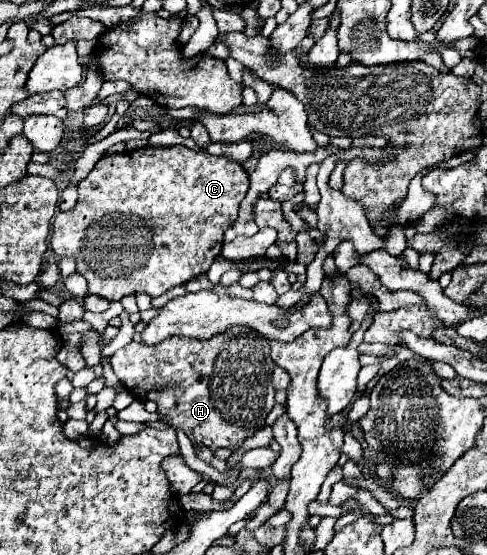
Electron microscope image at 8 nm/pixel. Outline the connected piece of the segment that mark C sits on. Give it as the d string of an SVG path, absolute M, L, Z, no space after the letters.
M172 145L172 147L142 147L142 149L134 149L134 151L124 151L118 155L110 155L110 157L102 157L96 167L90 171L90 175L86 179L82 179L78 183L78 201L74 205L74 209L70 211L60 211L54 217L52 223L52 239L50 239L50 247L54 253L58 253L60 257L74 257L78 273L88 281L88 291L94 295L100 295L108 301L120 301L124 295L138 295L138 293L146 293L150 297L158 297L164 291L188 283L190 279L204 275L208 271L208 267L212 265L212 261L220 255L222 243L224 243L224 231L226 225L230 225L230 221L234 221L234 217L238 215L238 205L244 199L248 191L248 173L242 169L240 163L232 161L230 157L218 157L218 155L210 155L206 149L190 149L184 145Z

